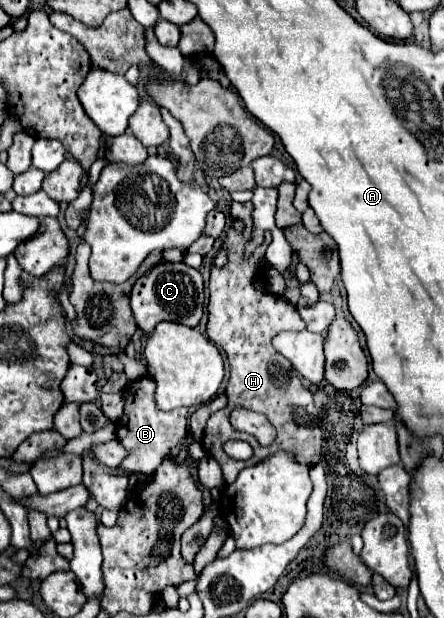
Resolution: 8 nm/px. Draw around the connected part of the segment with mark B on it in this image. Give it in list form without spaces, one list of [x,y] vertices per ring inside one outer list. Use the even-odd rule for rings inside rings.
[[[148,376],[139,379],[139,384],[146,384],[145,394],[124,395],[124,415],[116,423],[118,441],[130,451],[130,455],[122,461],[122,469],[130,473],[154,473],[156,467],[164,461],[164,457],[182,441],[188,427],[188,409],[176,411],[160,411],[154,399],[155,382]]]

